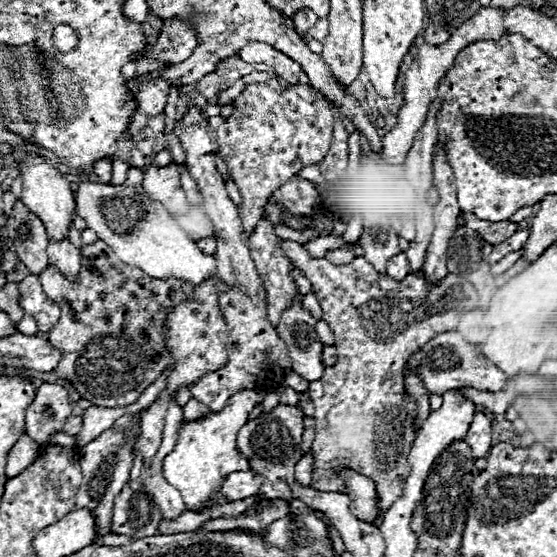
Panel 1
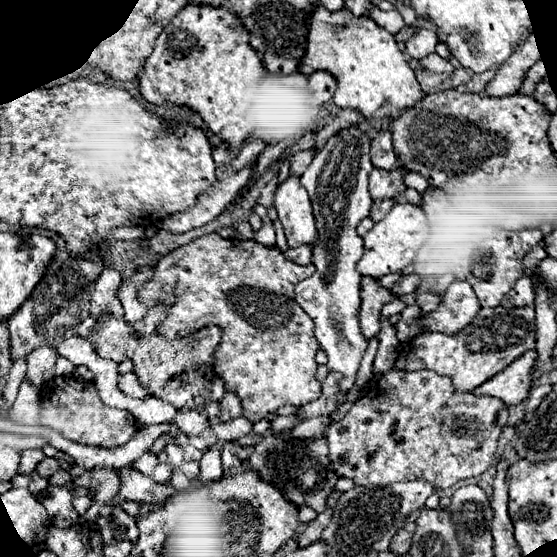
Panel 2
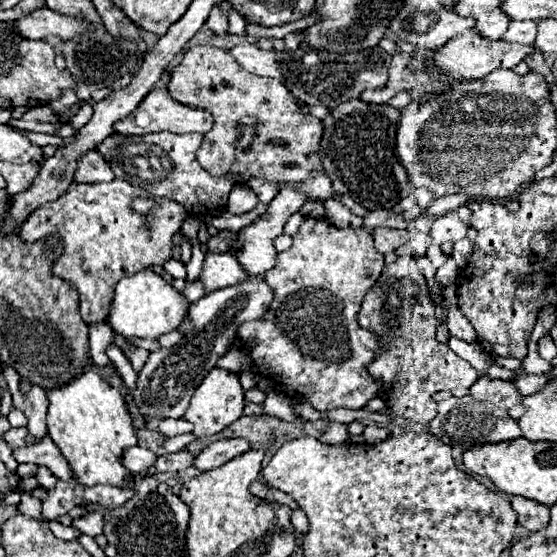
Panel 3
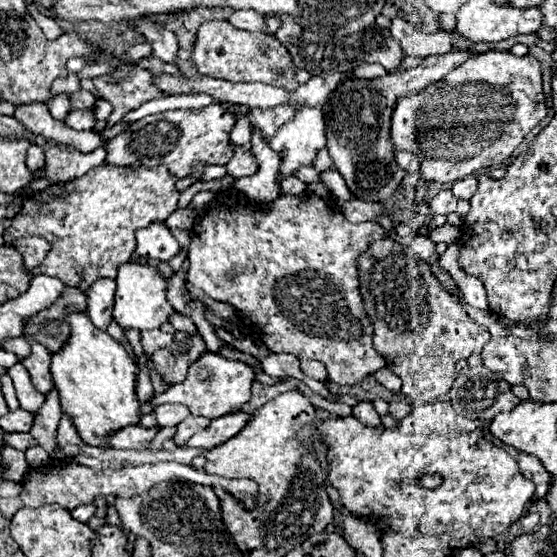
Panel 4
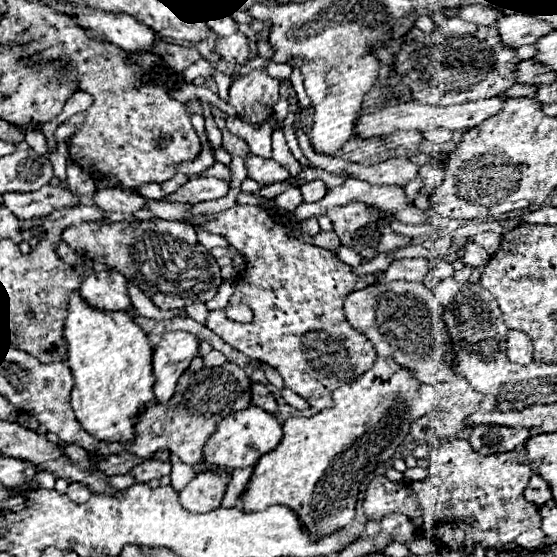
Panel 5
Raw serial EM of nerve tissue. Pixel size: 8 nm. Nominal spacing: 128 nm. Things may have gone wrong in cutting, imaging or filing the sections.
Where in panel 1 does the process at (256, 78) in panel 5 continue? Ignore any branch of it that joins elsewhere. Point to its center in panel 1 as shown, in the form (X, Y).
(112, 332)

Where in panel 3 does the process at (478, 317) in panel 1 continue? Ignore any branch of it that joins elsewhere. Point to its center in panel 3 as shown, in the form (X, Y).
(137, 459)

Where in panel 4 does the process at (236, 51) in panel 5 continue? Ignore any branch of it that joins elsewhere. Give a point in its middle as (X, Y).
(245, 19)

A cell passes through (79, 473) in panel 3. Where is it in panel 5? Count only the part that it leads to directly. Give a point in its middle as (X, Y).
(112, 389)

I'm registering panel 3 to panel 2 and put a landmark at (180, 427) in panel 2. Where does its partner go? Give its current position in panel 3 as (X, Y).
(438, 255)

